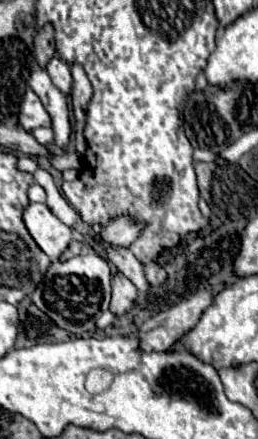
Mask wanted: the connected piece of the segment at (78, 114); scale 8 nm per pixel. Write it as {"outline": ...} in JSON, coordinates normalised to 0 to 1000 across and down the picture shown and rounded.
{"outline":[[[279,148],[279,244],[287,244],[287,271],[295,271],[295,339],[310,353],[333,349],[333,317],[326,317],[326,285],[333,285],[333,244],[357,226],[357,194],[310,148]]]}

